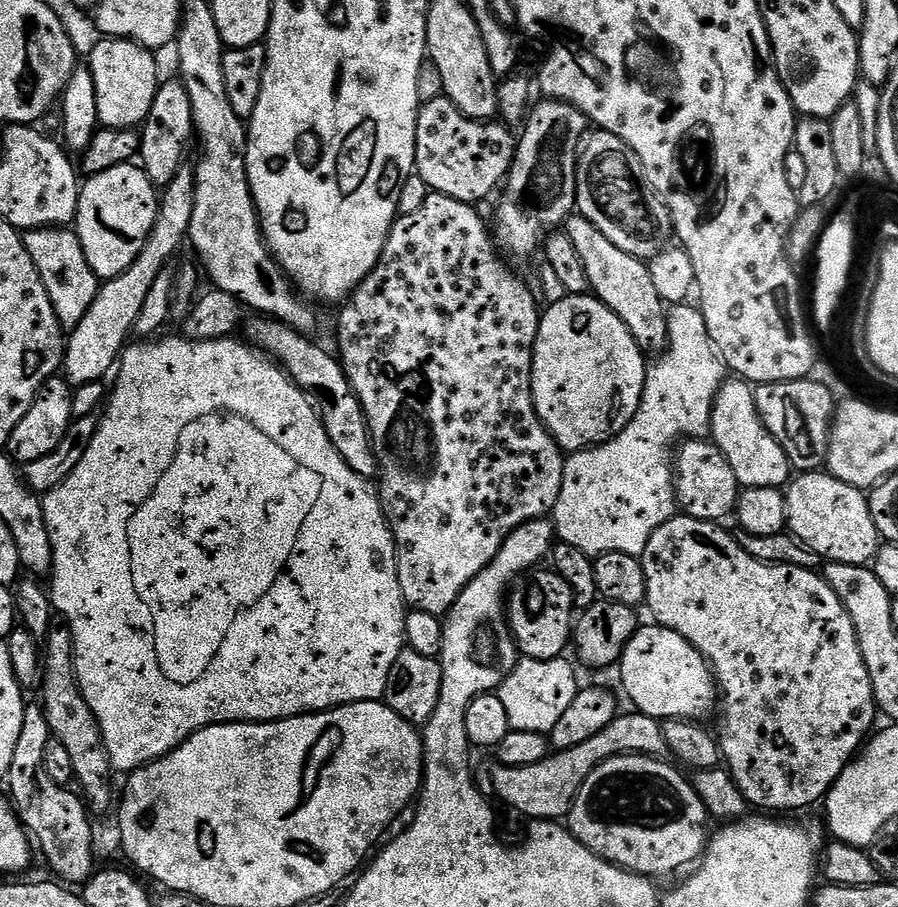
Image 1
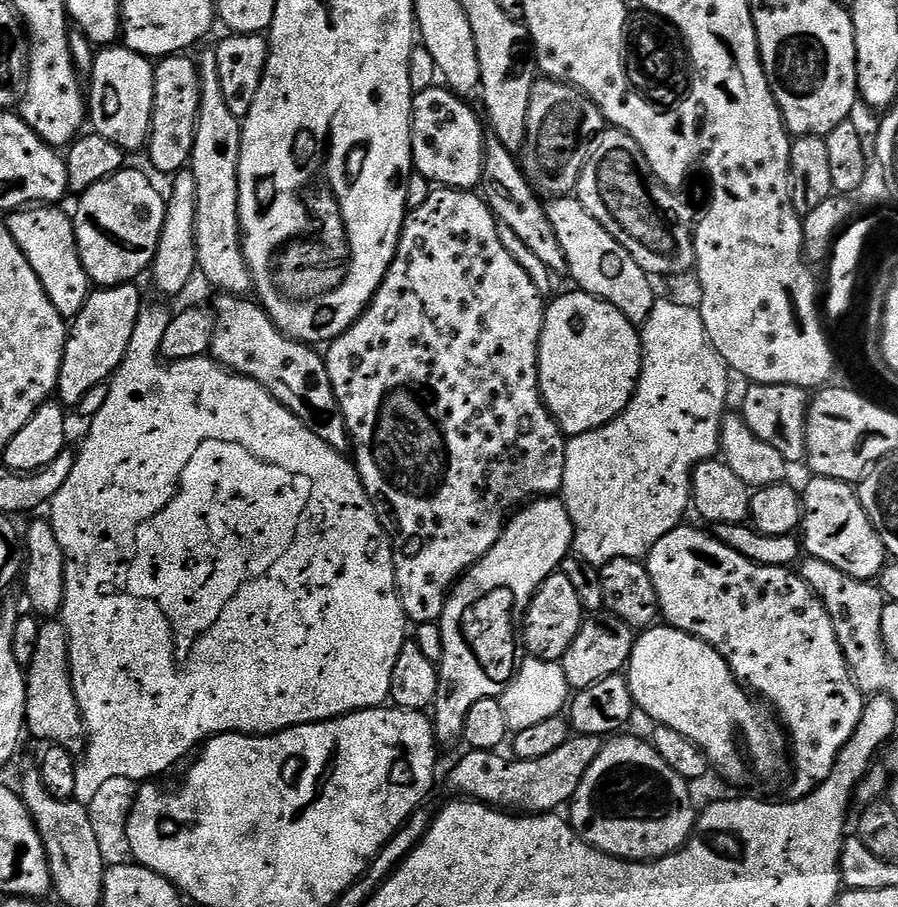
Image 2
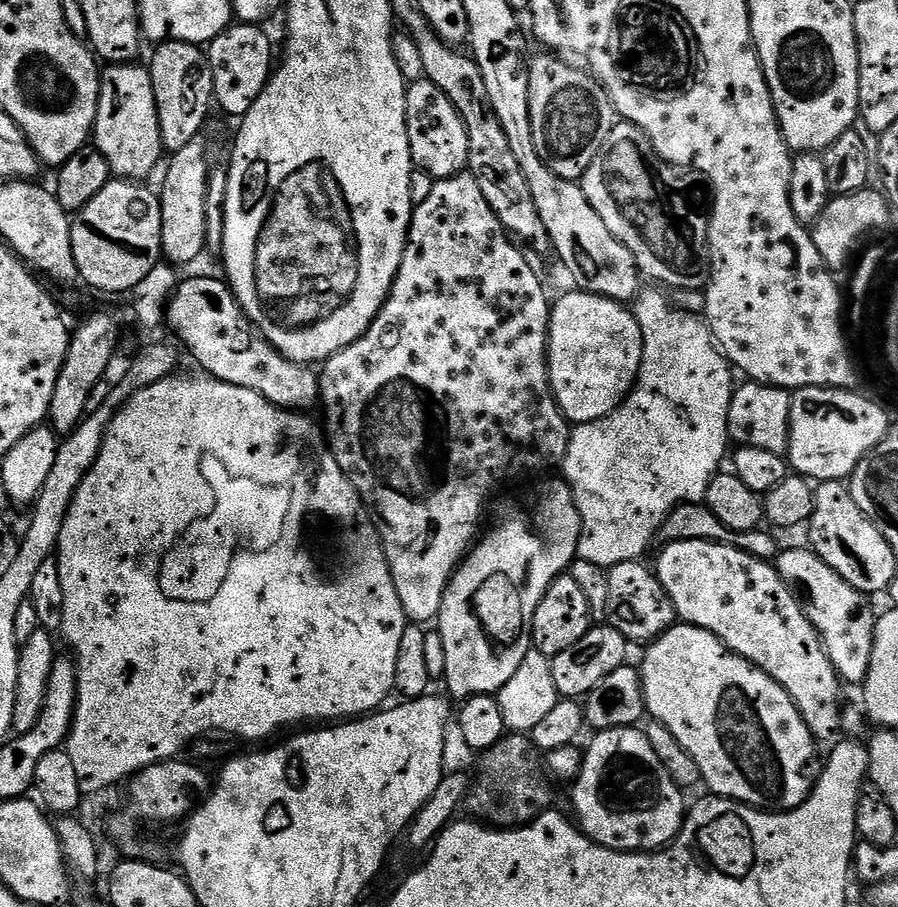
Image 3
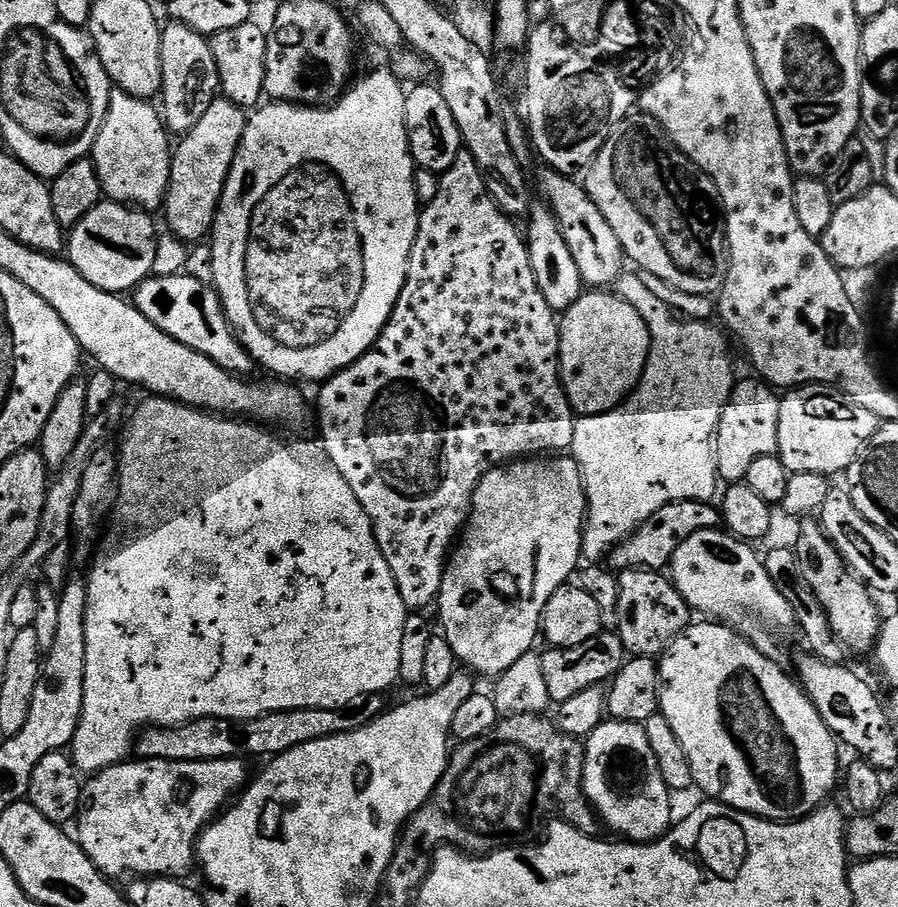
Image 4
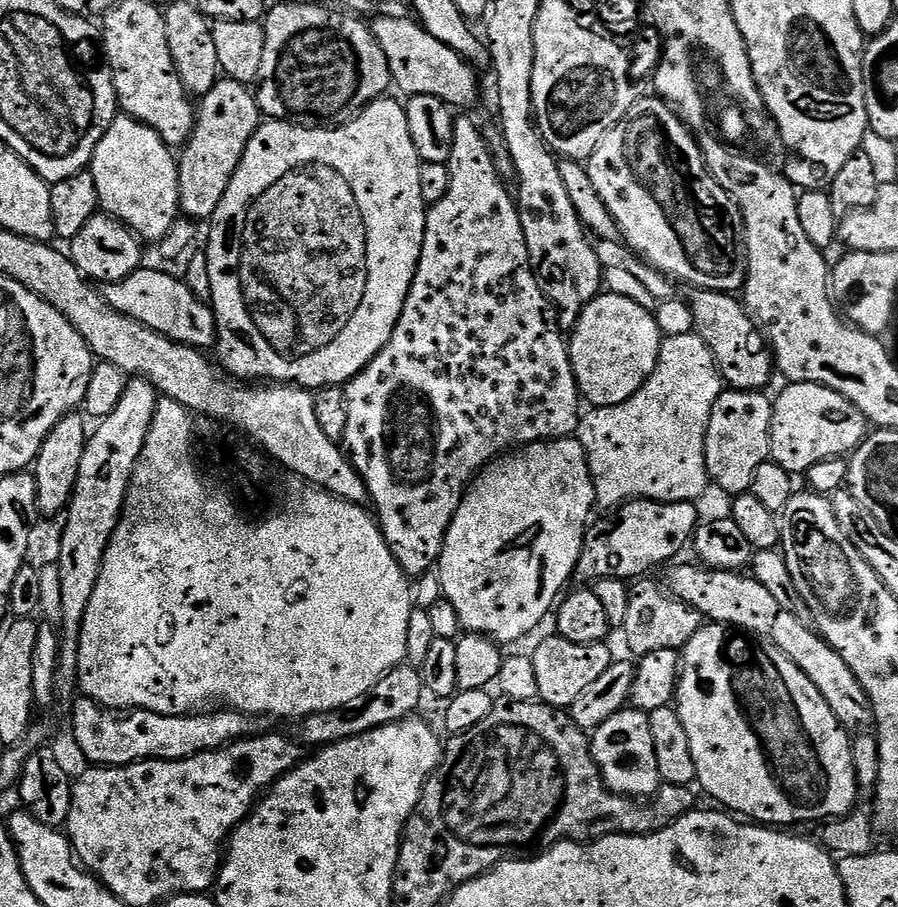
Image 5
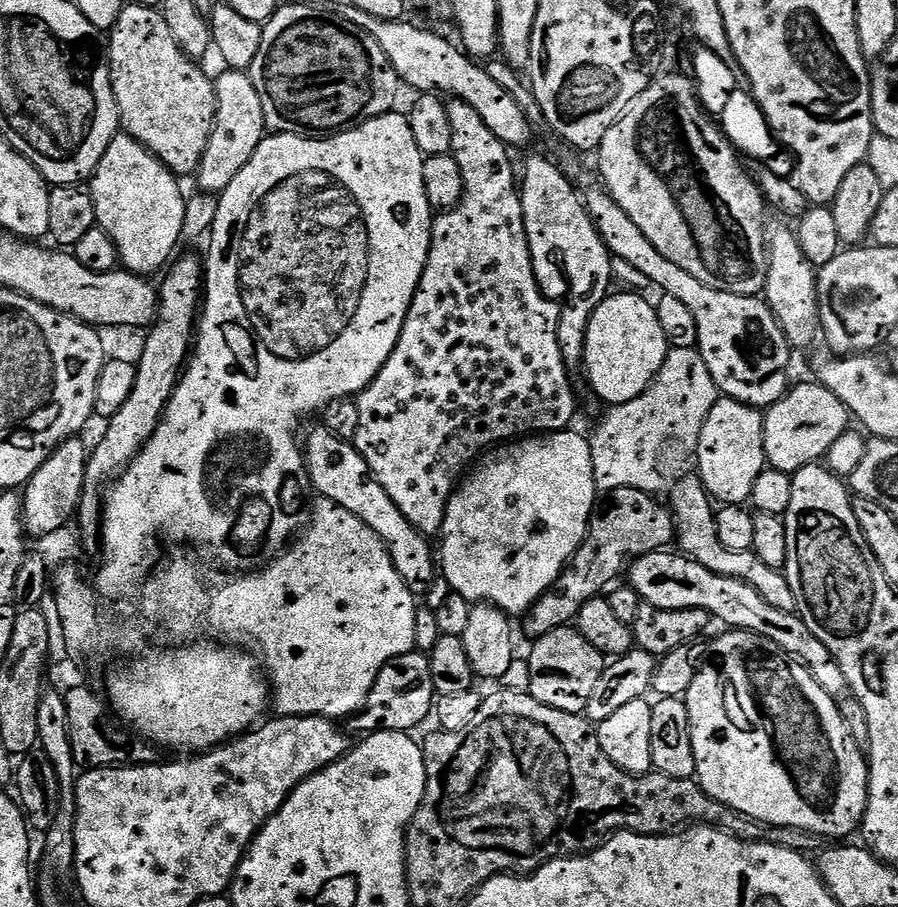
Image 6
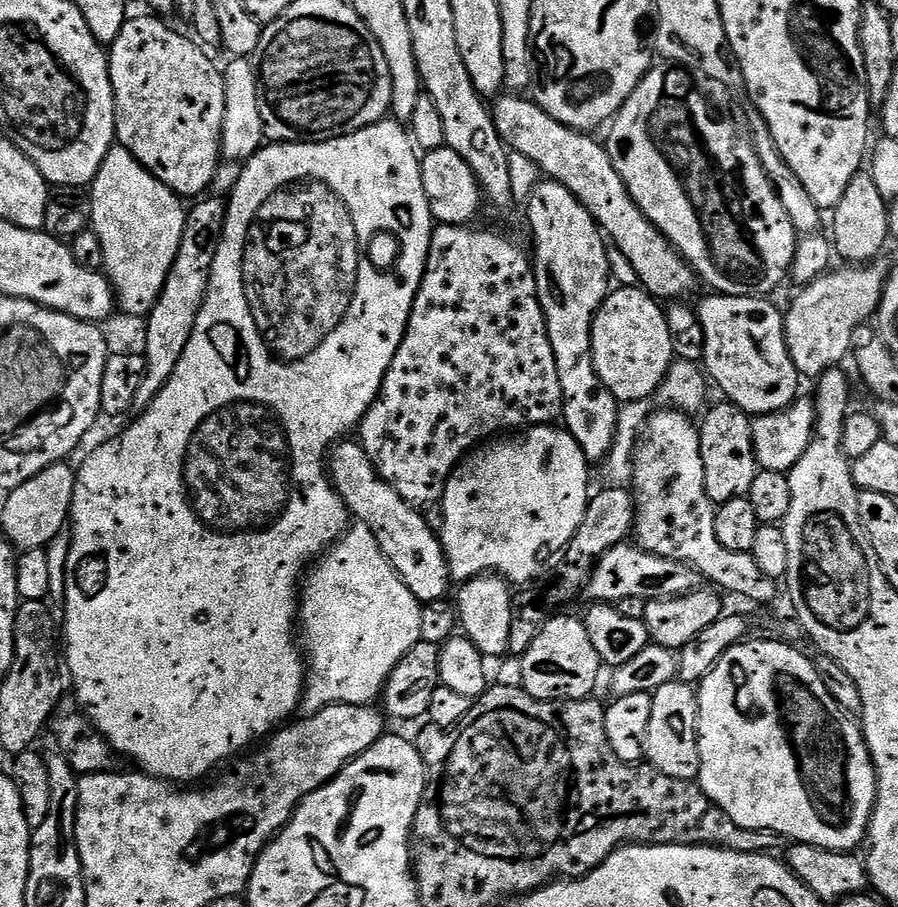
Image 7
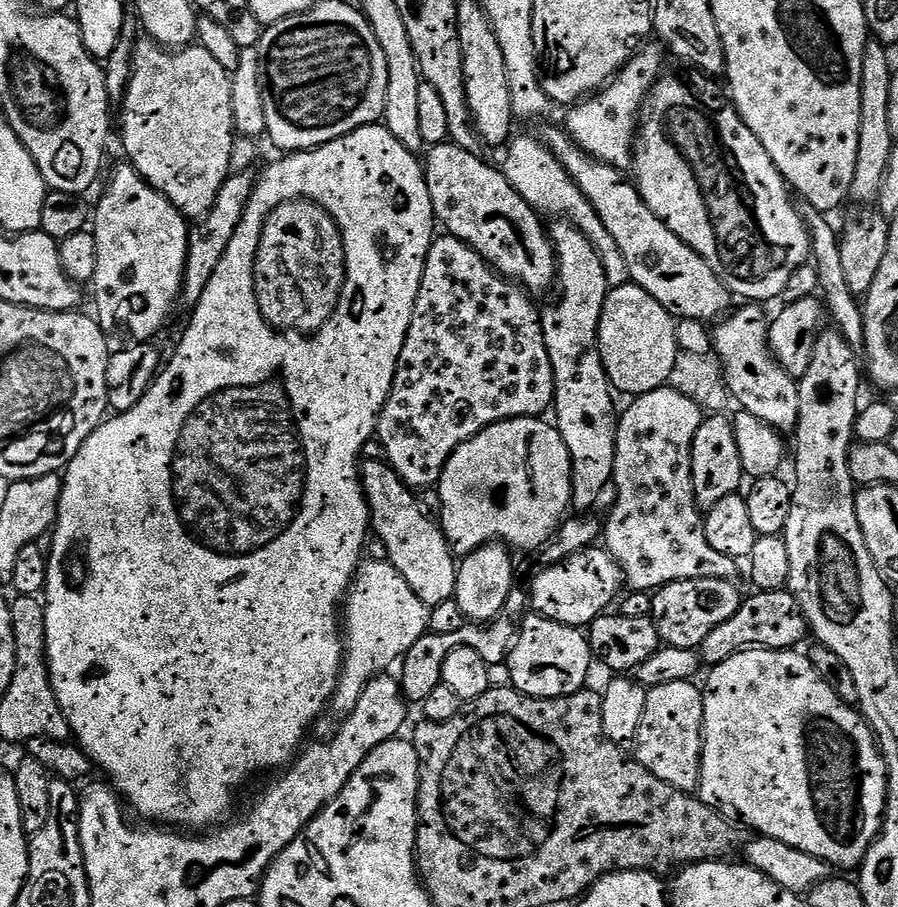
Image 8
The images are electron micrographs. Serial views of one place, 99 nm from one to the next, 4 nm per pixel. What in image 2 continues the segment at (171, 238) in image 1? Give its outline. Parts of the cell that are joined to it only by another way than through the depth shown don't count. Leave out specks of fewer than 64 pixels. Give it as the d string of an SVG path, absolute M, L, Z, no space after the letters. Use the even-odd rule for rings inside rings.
M129 282L116 284L113 288L97 287L71 321L55 391L61 405L79 406L86 393L94 390L94 386L105 383L119 368L126 354L126 346L130 346L130 334L134 334L142 307L136 286Z

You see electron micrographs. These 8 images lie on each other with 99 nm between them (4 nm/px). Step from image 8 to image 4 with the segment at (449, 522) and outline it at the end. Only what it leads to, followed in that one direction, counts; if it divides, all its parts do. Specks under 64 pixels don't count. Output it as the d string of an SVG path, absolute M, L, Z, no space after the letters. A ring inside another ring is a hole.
M568 454L513 460L491 468L480 479L472 495L468 523L449 555L438 597L442 635L461 665L495 678L510 670L522 654L533 651L532 643L542 632L540 619L546 602L550 602L554 590L573 579L581 563L587 510L580 467Z

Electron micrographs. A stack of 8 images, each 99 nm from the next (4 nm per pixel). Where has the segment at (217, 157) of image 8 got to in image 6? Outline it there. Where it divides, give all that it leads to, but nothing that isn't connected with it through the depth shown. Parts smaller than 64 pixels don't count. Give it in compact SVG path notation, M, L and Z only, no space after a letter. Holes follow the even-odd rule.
M134 2L129 3L122 10L122 14L118 18L118 22L110 29L110 37L112 41L106 44L106 59L110 69L112 78L112 89L114 90L114 98L116 99L116 109L120 112L120 127L123 135L134 138L144 147L147 152L152 152L177 178L191 177L196 169L200 167L200 159L206 150L206 142L212 133L212 123L216 117L216 85L213 77L207 76L202 69L199 68L197 61L191 56L187 56L178 46L178 42L174 42L174 34L170 34L170 26L166 26L166 18L159 10L155 8L147 8L146 6L138 6Z

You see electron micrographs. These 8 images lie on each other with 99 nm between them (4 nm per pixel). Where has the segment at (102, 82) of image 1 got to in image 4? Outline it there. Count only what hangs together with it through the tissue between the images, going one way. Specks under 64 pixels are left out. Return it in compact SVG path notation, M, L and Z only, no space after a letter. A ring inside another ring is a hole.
M113 91L108 113L98 130L90 158L98 170L100 191L117 204L127 204L145 210L163 209L164 197L172 173L173 145L168 145L170 133L164 127L155 103L140 100L125 92Z

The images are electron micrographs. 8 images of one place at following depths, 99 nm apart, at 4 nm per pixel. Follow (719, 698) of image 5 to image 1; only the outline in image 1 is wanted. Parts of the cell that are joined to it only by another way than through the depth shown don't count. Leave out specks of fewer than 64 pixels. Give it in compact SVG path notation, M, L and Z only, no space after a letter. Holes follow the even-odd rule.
M652 622L647 626L636 629L636 633L630 638L626 650L620 655L618 671L620 680L624 683L624 692L632 699L631 707L637 712L645 712L661 722L665 720L695 720L703 721L703 716L713 715L718 704L718 689L716 678L712 674L708 661L682 634L678 634L669 628L662 628Z

